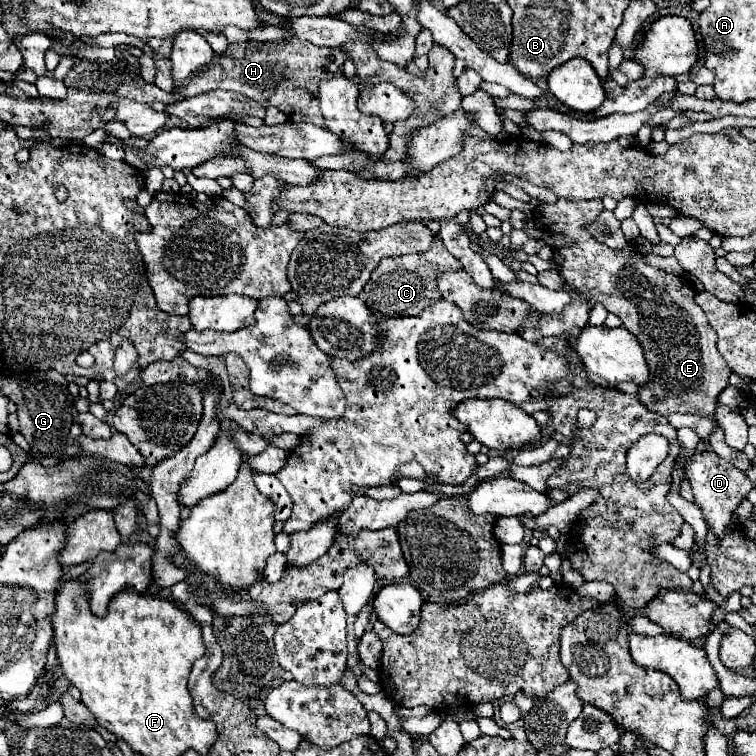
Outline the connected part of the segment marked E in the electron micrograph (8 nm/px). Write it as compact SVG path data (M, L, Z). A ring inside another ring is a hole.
M557 200L555 204L539 202L537 210L539 210L537 220L541 222L541 226L545 226L551 234L561 234L571 240L569 246L559 248L559 254L563 256L563 264L559 272L565 278L567 286L571 290L585 292L589 300L599 302L607 308L607 312L617 314L623 326L631 334L635 334L637 340L641 342L649 370L651 370L651 378L643 388L639 388L639 400L651 412L661 416L667 416L671 412L681 412L681 414L691 412L697 416L713 416L717 396L727 386L731 370L715 346L717 336L709 328L705 312L695 304L695 290L691 288L691 284L683 282L683 278L679 276L673 276L673 274L667 274L665 270L649 266L645 258L633 248L625 248L619 252L619 250L611 250L607 244L599 244L587 230L587 224L593 224L595 218L601 214L603 210L601 200L577 200L577 202Z

